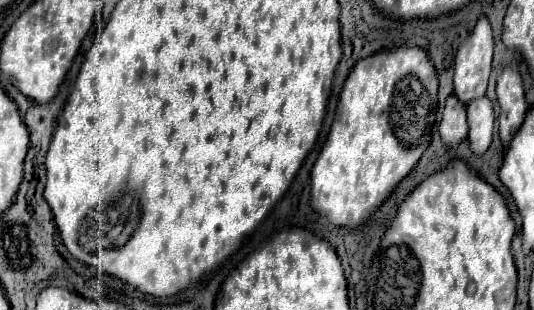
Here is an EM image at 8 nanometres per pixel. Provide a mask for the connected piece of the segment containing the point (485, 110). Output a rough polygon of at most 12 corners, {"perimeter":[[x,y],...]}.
{"perimeter":[[476,98],[468,108],[468,140],[474,154],[492,142],[492,102]]}

